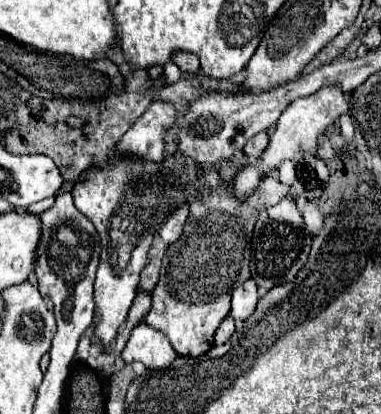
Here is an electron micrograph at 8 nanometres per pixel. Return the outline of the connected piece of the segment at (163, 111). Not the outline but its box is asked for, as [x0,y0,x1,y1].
[118,99,178,161]

